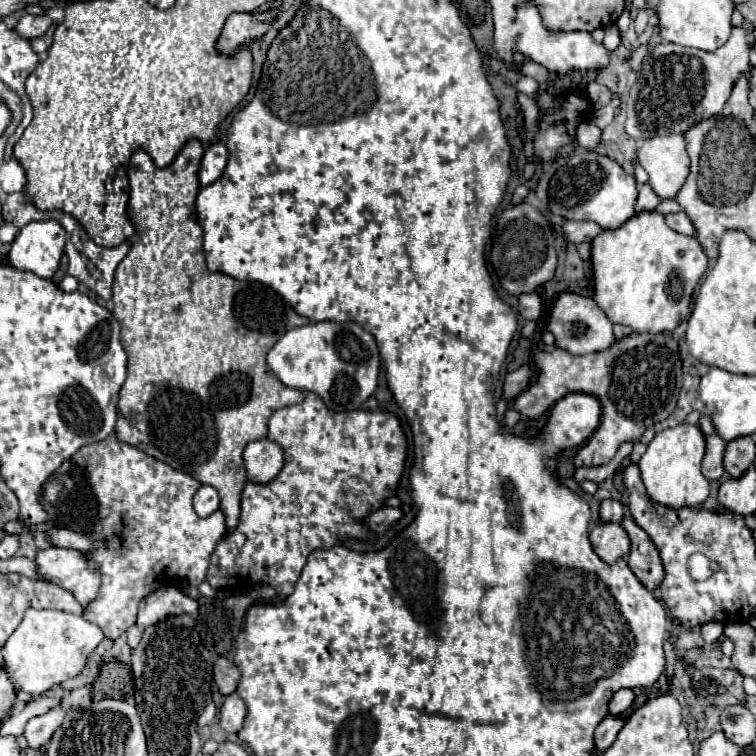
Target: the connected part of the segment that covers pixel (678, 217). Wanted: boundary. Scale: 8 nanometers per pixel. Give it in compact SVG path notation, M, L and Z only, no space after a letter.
M678 212L678 214L668 214L668 216L666 216L666 224L668 224L672 230L680 232L680 234L686 234L686 236L696 236L696 228L694 228L694 224L690 222L690 218L688 218L684 212Z

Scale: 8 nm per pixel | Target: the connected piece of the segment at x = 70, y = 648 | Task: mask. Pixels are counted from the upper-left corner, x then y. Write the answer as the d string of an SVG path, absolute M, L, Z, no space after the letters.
M28 608L24 620L2 648L4 668L18 690L24 690L32 696L42 696L50 688L78 676L102 640L102 628L84 620L82 616L60 610Z

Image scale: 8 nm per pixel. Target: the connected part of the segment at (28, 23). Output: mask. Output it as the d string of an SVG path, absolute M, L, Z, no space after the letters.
M24 14L16 24L16 32L20 32L20 36L30 40L30 38L42 36L52 24L54 24L54 20L48 14L40 14L40 16Z

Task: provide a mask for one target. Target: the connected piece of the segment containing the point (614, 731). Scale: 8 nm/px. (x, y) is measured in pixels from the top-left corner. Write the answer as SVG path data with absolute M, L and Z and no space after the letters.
M608 714L608 716L598 724L598 728L596 728L596 732L594 732L596 750L602 752L602 750L610 748L612 742L616 740L618 732L622 730L622 726L624 726L622 716L612 716L612 714Z

